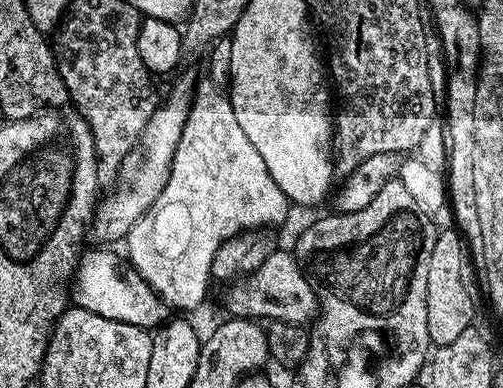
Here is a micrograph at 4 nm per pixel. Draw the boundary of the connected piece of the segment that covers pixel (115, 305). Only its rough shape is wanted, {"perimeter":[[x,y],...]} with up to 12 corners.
{"perimeter":[[86,251],[71,300],[153,330],[166,305],[128,259]]}

